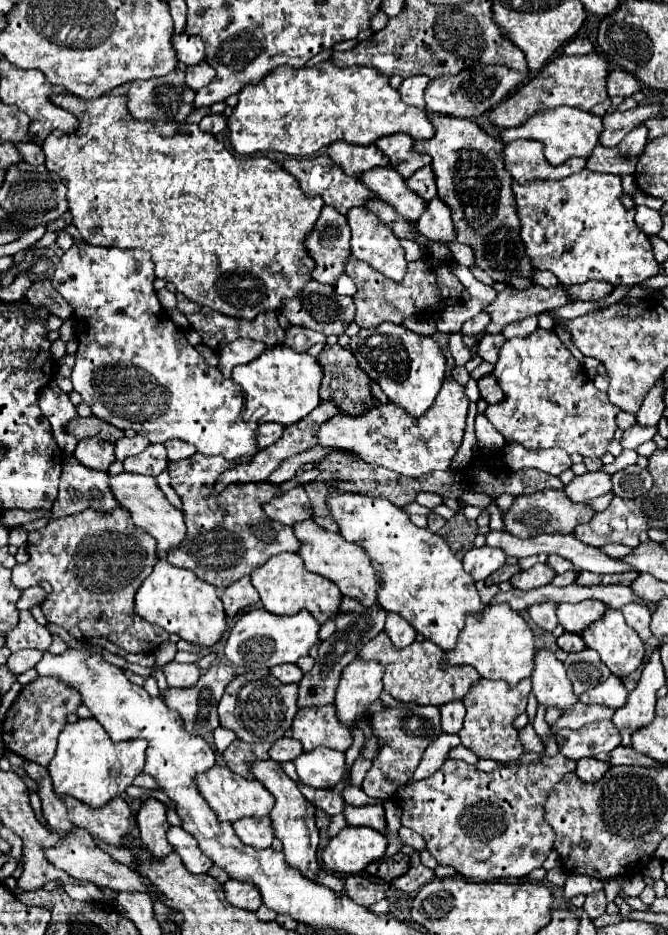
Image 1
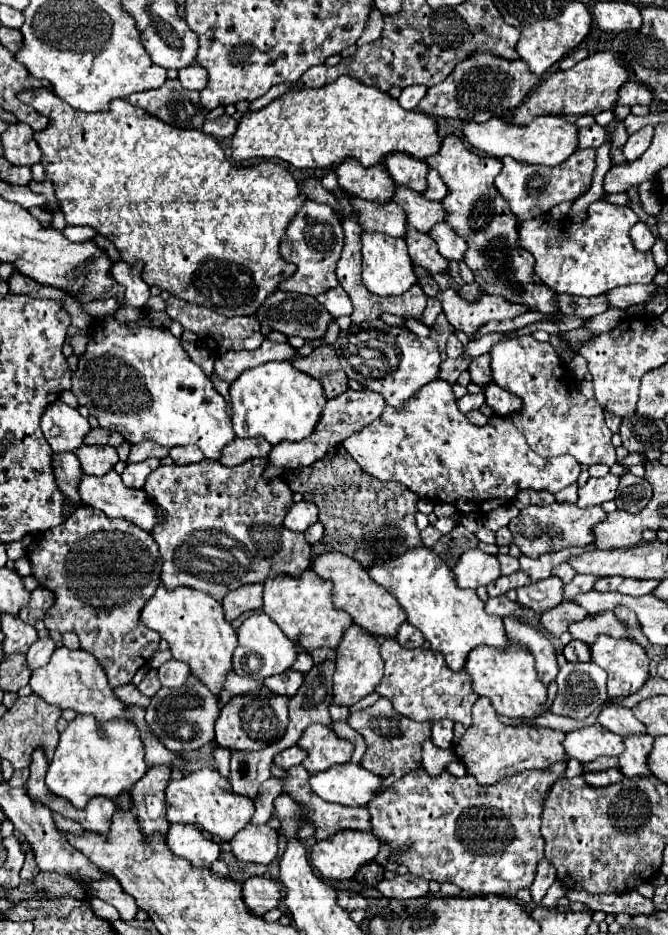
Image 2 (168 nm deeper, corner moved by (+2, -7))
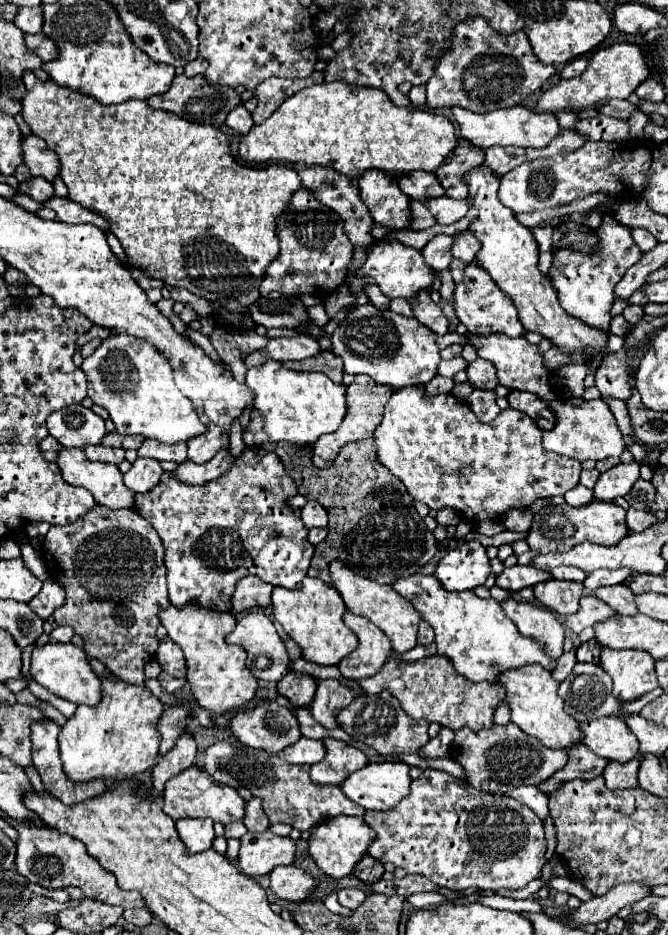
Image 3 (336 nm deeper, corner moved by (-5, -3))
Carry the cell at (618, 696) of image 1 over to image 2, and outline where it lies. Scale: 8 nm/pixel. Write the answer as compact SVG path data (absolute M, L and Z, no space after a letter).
M608 704L600 710L598 714L598 724L606 726L608 730L626 736L626 734L644 734L646 728L642 722L638 722L632 714L630 708L618 706L618 704Z

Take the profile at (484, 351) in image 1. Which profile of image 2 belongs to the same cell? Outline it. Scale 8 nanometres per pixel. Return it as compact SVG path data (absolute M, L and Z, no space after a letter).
M482 354L482 356L474 358L472 364L470 364L470 368L468 368L468 372L470 372L470 378L472 378L474 384L478 384L478 386L486 386L486 384L490 384L490 382L492 382L490 354Z

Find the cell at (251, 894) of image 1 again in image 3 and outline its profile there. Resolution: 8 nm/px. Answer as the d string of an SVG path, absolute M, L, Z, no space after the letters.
M279 866L271 874L271 892L287 902L303 902L311 896L317 880L297 866Z

